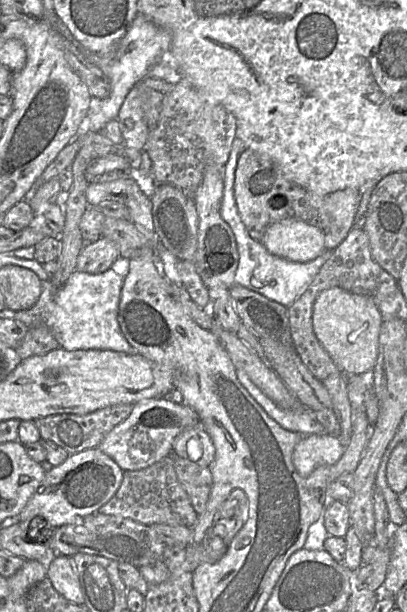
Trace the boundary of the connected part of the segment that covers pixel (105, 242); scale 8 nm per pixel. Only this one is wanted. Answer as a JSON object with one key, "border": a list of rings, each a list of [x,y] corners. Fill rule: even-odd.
{"border":[[[109,238],[85,243],[76,264],[76,270],[87,274],[100,274],[111,269],[120,256],[116,244]]]}

